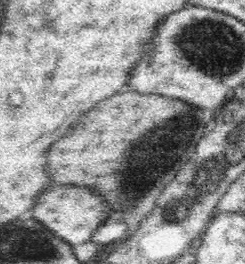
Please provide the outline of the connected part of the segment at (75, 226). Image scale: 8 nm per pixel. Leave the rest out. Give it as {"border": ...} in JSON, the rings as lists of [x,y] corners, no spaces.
{"border":[[[78,185],[50,186],[46,192],[42,192],[42,196],[38,196],[38,204],[34,204],[32,208],[32,218],[36,218],[53,234],[72,246],[91,242],[98,226],[110,216],[112,207],[100,197],[98,190]]]}

